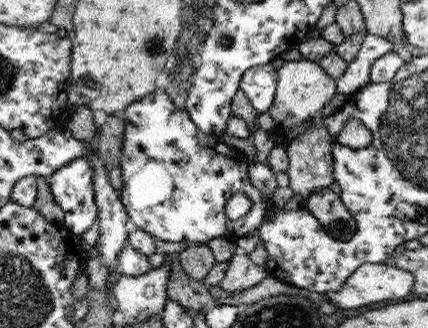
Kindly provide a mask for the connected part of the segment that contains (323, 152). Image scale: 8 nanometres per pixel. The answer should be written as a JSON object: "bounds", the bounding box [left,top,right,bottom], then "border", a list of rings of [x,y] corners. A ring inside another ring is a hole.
{"bounds":[286,118,334,201],"border":[[[320,118],[308,128],[305,128],[301,137],[293,139],[288,144],[286,150],[288,151],[290,164],[286,172],[289,175],[289,186],[293,189],[295,195],[299,195],[307,201],[315,191],[328,187],[334,182],[331,146],[333,146],[333,137],[329,135],[327,127],[323,125]]]}

